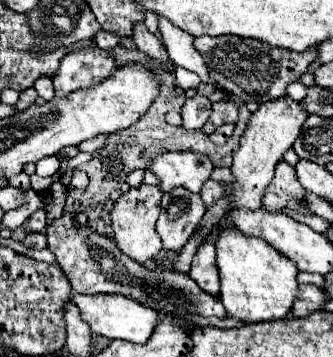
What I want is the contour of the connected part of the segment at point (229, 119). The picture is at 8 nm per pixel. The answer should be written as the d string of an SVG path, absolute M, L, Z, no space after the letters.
M230 100L214 102L212 104L212 114L210 114L208 122L202 126L202 132L212 134L222 124L234 124L236 118L238 118L238 106L234 102L230 102Z

